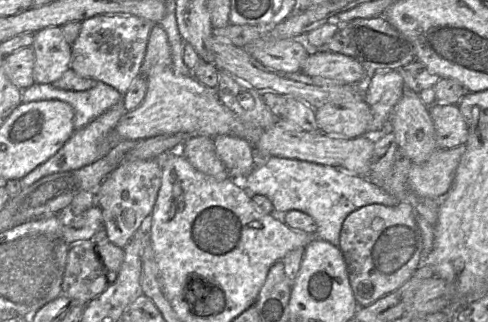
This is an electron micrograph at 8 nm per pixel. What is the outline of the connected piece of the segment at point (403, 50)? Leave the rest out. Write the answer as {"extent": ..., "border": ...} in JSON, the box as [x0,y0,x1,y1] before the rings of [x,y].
{"extent":[300,16,416,75],"border":[[[383,16],[373,18],[357,18],[344,23],[337,23],[338,31],[327,41],[324,48],[316,48],[307,42],[306,35],[300,36],[300,43],[308,52],[314,54],[320,49],[340,53],[357,60],[368,75],[379,71],[399,70],[416,60],[411,43],[396,30]]]}

